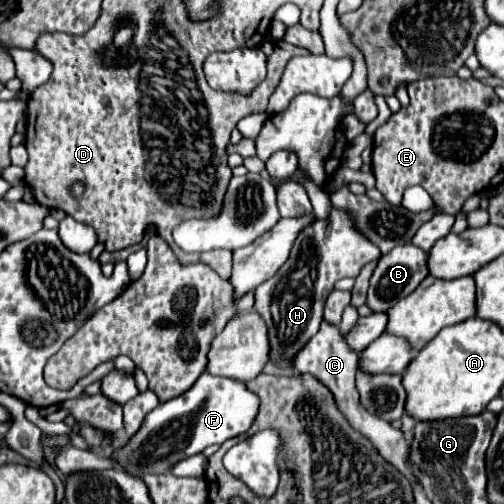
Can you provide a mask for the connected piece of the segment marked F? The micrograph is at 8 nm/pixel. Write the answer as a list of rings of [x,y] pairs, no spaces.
[[[203,372],[187,392],[151,410],[139,432],[131,436],[123,448],[115,450],[111,458],[135,478],[143,478],[145,474],[169,474],[177,462],[203,452],[211,444],[223,444],[225,440],[247,432],[257,408],[259,398],[249,392],[245,384]]]

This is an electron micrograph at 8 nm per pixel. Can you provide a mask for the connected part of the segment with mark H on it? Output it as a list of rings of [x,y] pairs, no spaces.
[[[331,206],[327,218],[315,218],[307,228],[303,228],[303,232],[299,232],[283,268],[255,290],[255,312],[267,324],[271,362],[277,368],[293,368],[291,360],[307,340],[319,332],[323,322],[323,304],[335,282],[345,276],[357,278],[359,270],[379,256],[379,248],[375,248],[375,244],[355,228],[355,216],[343,208]]]

